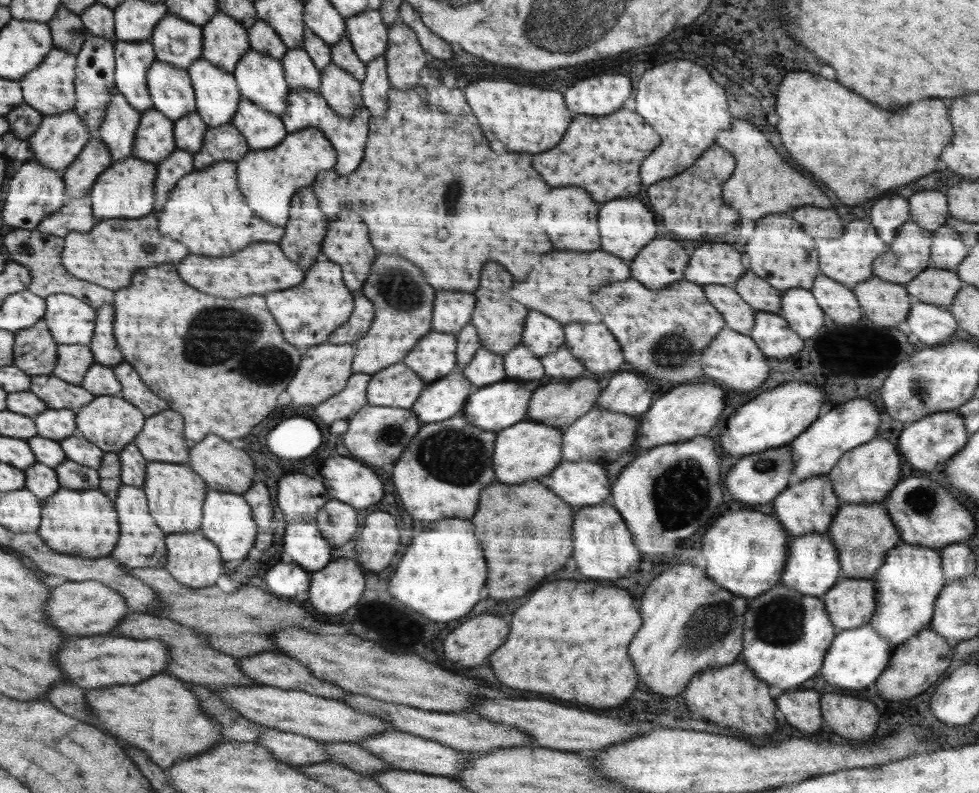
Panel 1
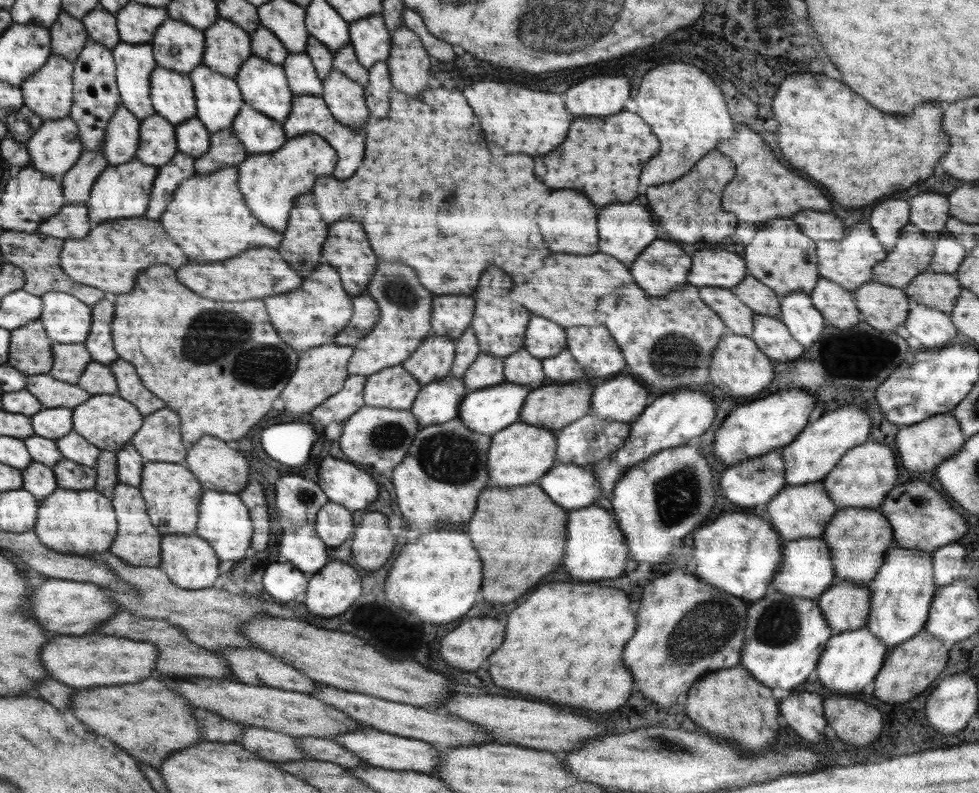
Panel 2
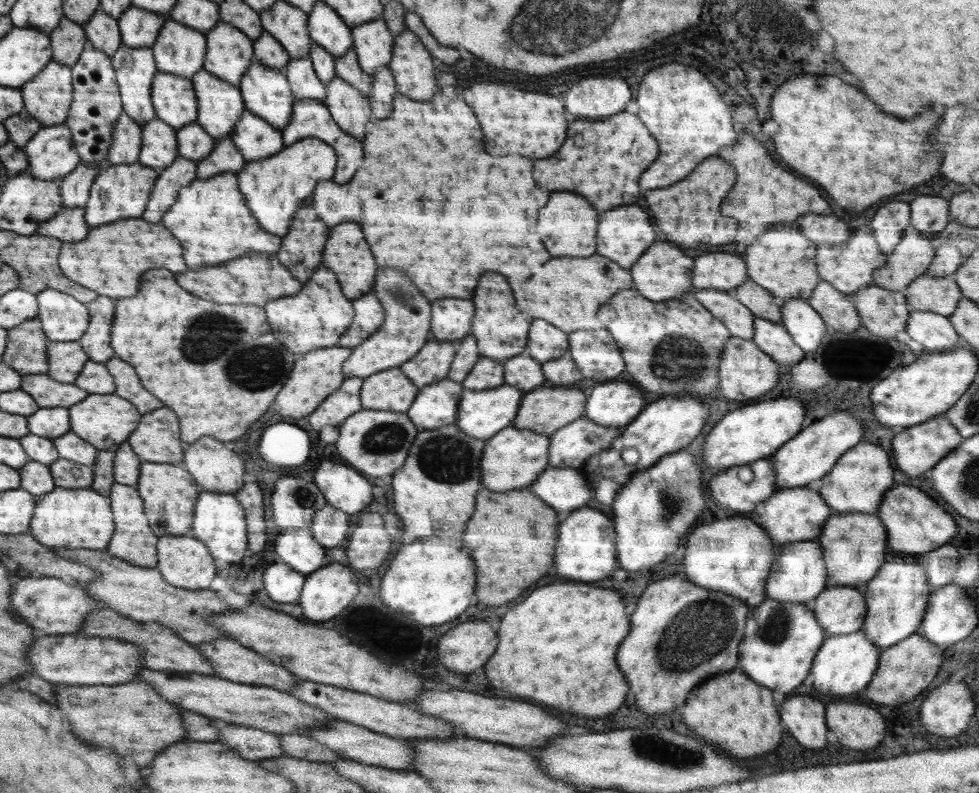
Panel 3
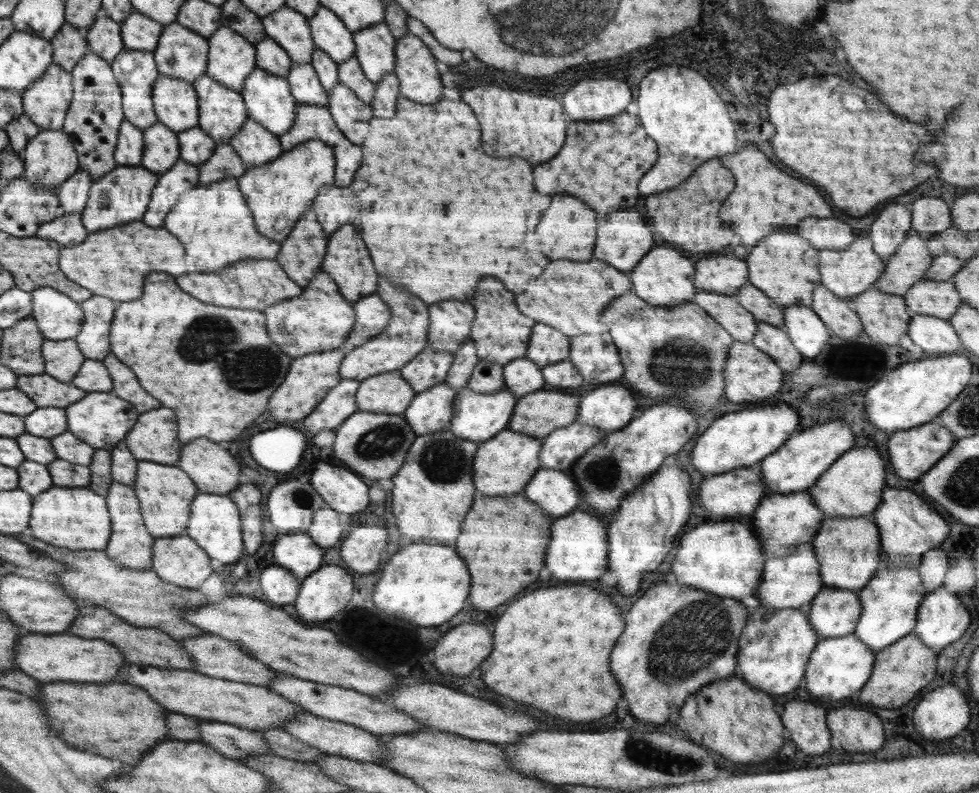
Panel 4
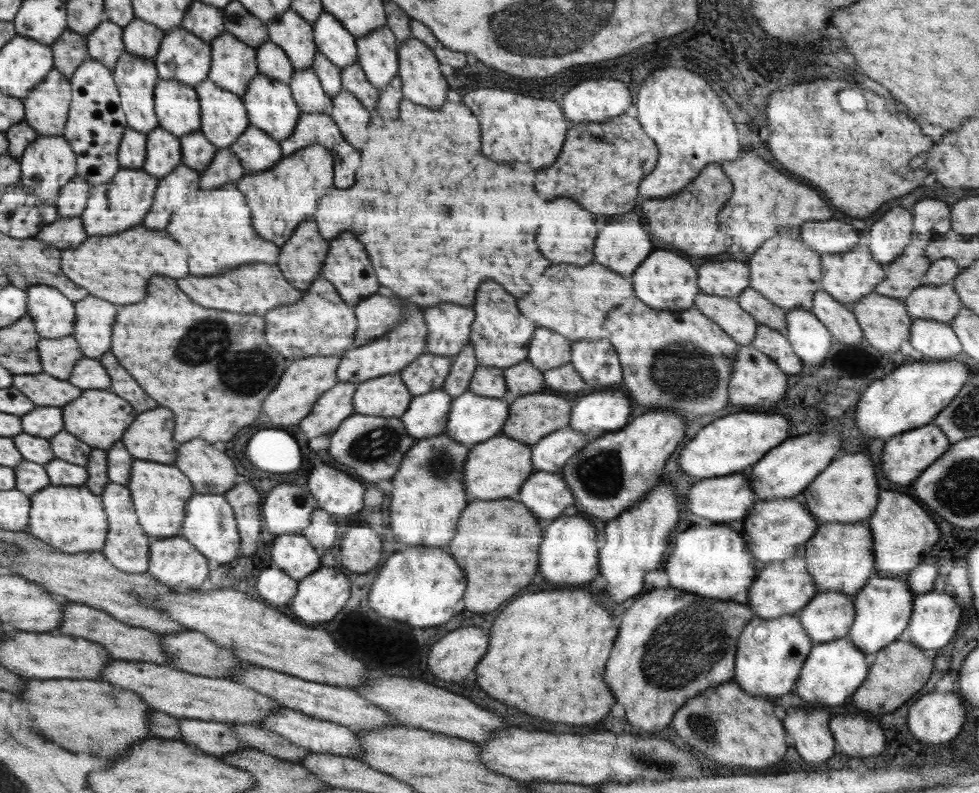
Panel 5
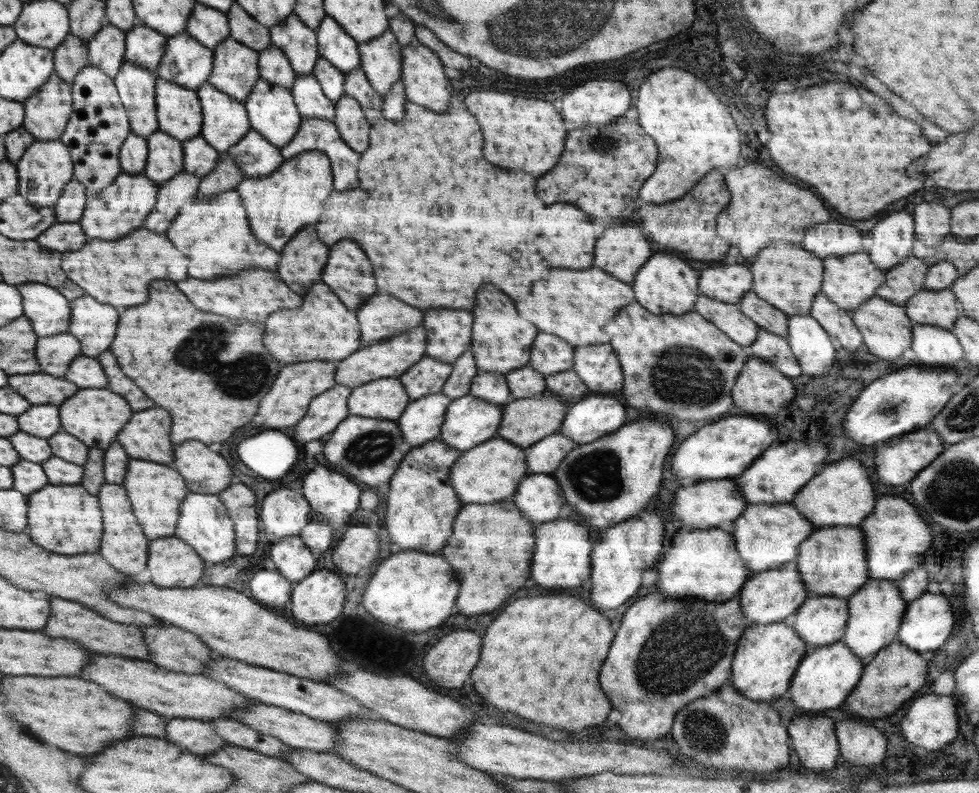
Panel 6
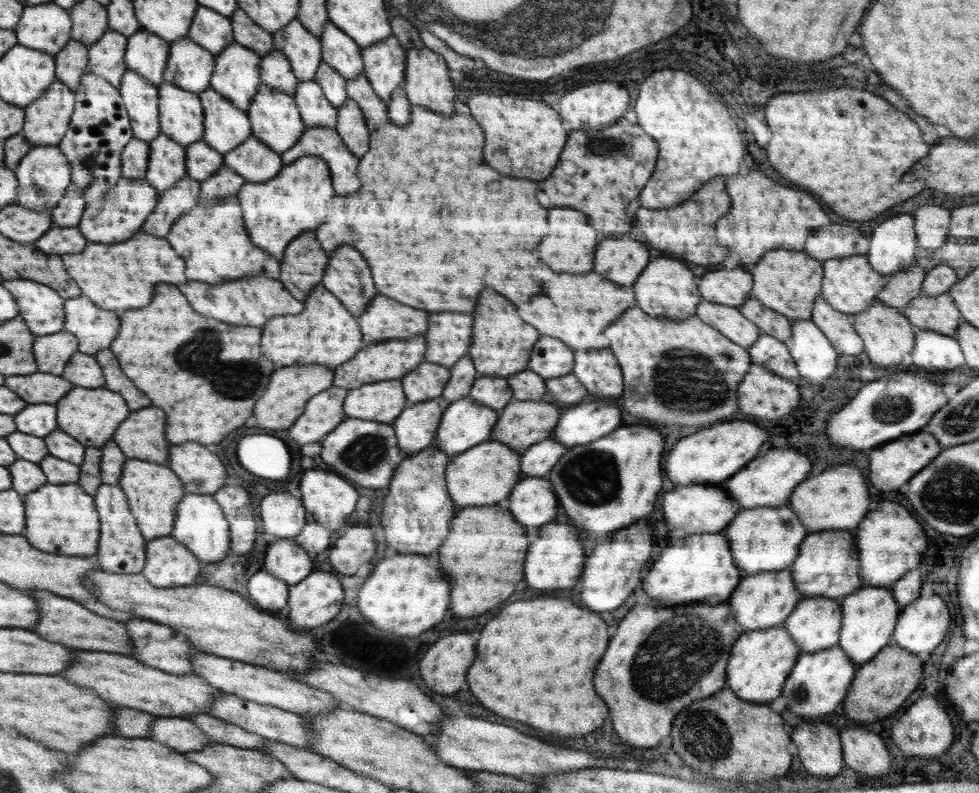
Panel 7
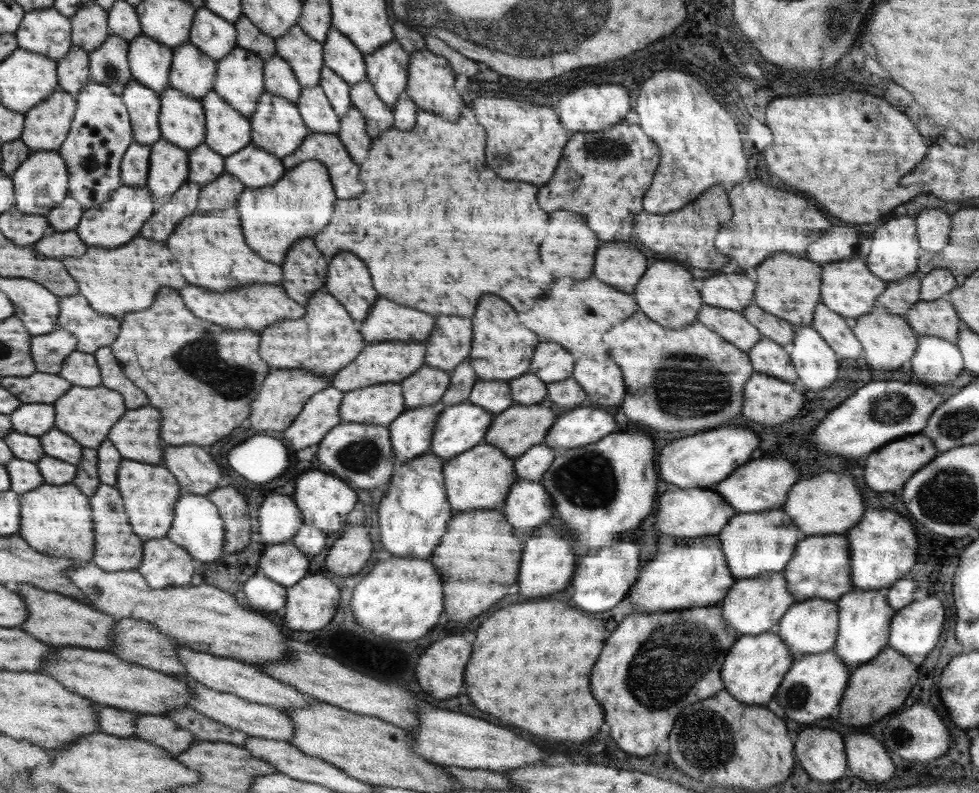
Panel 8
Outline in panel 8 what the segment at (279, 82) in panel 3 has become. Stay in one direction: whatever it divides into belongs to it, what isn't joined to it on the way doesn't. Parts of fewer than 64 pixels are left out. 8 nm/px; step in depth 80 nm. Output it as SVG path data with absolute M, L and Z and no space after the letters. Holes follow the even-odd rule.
M267 91L260 96L250 120L253 121L254 144L280 159L292 155L294 150L302 144L305 136L310 133L310 128L305 124L297 103L280 96L274 96Z

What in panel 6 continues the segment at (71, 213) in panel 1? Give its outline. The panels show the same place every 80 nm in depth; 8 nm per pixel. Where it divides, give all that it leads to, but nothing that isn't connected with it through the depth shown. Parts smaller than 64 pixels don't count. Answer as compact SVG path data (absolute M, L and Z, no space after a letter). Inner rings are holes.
M78 222L53 224L44 234L37 236L36 242L54 250L80 250L86 244L86 236Z

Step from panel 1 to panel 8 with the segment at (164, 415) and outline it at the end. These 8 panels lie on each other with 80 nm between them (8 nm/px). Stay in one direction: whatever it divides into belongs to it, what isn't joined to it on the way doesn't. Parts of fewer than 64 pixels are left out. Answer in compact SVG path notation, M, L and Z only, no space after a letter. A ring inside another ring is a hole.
M154 406L130 410L126 412L126 420L118 420L118 428L110 432L110 440L122 448L122 456L158 464L164 450L160 442L160 420L160 410Z

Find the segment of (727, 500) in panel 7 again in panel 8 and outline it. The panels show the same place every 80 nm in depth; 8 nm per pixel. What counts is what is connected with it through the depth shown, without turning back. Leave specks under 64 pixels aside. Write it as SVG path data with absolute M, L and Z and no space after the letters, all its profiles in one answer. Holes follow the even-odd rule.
M676 488L676 492L666 492L660 498L659 510L655 510L658 533L670 534L674 538L696 538L702 534L718 535L724 526L737 514L730 505L711 488Z

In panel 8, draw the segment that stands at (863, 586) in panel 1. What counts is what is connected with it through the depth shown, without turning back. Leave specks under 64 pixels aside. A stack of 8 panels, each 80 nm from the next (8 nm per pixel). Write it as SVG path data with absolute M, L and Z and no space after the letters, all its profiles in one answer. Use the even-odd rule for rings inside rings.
M808 599L794 603L788 612L779 620L775 630L788 646L794 659L805 655L827 652L836 643L839 627L838 607L834 601L826 599Z

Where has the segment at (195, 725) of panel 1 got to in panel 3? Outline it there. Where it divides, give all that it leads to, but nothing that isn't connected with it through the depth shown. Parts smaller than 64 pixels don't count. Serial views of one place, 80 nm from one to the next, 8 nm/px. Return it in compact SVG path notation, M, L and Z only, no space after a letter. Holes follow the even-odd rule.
M144 682L120 686L58 686L58 708L66 712L74 734L94 744L94 748L110 748L120 756L130 756L134 764L148 766L166 748L187 736L180 708L160 698L154 688Z

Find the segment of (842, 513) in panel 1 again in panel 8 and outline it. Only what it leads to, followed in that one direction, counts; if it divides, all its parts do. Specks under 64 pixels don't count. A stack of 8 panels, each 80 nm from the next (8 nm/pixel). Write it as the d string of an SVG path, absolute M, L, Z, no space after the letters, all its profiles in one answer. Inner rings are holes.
M844 534L816 535L801 537L792 560L783 569L786 587L796 603L808 599L838 600L853 590L850 582L850 550Z

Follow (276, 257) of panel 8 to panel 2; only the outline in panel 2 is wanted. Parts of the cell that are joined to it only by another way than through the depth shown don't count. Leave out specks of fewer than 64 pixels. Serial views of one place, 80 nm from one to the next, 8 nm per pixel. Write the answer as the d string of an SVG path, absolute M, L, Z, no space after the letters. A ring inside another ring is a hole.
M306 134L294 138L288 138L288 142L284 146L278 148L277 151L269 153L258 153L250 155L238 164L238 188L244 195L248 208L252 210L254 216L258 216L258 220L268 228L285 232L289 226L290 211L294 208L295 198L298 195L306 194L313 190L313 184L322 175L332 175L337 167L337 151L323 136L319 134Z

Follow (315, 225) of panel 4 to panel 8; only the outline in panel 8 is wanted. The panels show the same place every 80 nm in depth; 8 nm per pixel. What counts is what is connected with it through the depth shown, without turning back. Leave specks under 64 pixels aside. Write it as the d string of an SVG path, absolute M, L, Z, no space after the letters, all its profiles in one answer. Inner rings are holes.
M313 238L297 240L290 260L281 264L284 282L280 285L298 304L306 306L316 290L324 288L328 274L328 260Z

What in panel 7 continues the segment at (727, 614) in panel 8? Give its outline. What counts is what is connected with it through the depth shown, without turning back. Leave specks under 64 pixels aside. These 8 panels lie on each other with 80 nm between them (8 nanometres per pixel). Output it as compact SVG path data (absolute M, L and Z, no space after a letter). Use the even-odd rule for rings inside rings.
M790 568L780 571L758 573L745 576L726 602L731 606L731 613L744 631L759 631L765 628L782 626L787 616L802 600L798 589L794 587Z

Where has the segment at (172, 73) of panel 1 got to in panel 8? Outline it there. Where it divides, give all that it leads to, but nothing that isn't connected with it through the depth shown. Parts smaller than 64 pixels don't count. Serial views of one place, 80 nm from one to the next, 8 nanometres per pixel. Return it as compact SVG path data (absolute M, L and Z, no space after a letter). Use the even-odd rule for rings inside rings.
M168 87L162 94L162 138L187 151L205 142L208 123L204 104Z

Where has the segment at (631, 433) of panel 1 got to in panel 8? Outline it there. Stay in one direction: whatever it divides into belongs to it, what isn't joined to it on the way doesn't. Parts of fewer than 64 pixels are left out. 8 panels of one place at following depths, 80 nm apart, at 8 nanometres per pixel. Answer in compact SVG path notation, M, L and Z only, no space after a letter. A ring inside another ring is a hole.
M544 442L530 447L515 459L517 481L540 481L558 455L557 451Z

